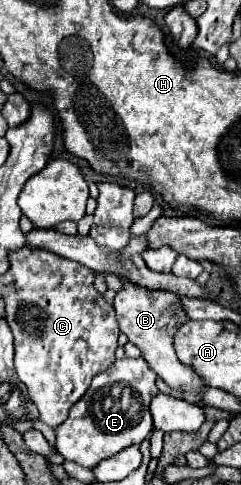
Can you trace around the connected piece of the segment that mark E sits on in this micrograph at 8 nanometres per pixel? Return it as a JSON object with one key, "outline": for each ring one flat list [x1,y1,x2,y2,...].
{"outline":[[142,357,118,359,108,371,94,377,86,395,70,409,68,419,56,427,56,451,86,469,94,469,100,461,118,451,140,445,154,429,150,419,150,401,158,395,158,375,150,371]]}

